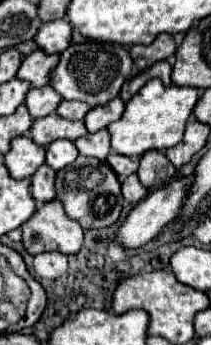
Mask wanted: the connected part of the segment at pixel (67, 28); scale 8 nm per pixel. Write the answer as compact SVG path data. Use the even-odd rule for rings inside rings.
M67 19L45 23L37 35L37 43L45 53L63 53L71 45L73 25Z

